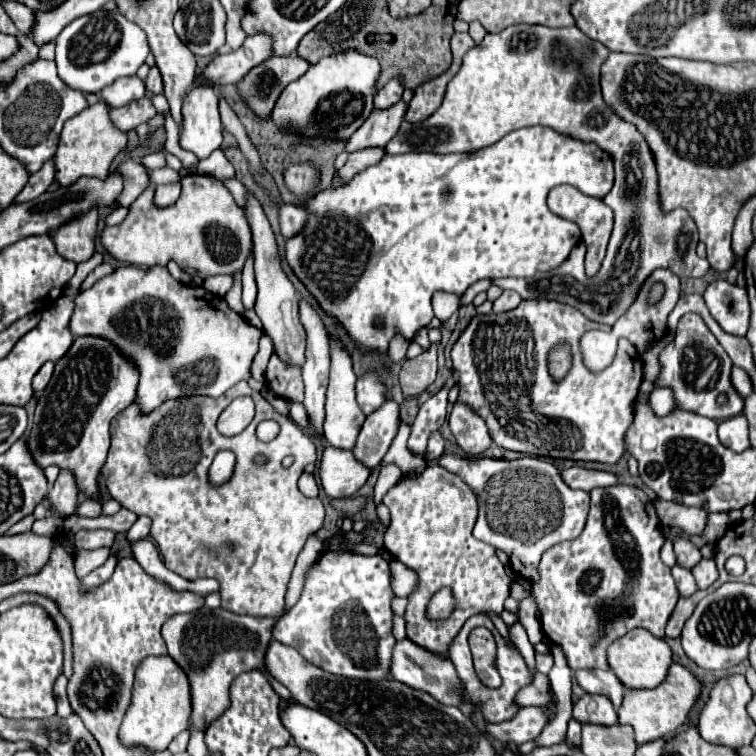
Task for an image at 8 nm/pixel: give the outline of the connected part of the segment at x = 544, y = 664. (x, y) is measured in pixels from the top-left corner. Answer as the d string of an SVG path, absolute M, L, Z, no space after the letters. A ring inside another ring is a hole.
M536 654L536 670L542 672L542 674L548 674L554 666L554 660L552 660L552 654Z

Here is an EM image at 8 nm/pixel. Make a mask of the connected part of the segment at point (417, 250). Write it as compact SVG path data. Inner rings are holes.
M528 126L510 132L502 140L498 140L492 146L486 146L476 152L468 154L428 154L428 152L408 152L408 154L396 154L396 156L384 156L378 164L366 168L364 172L356 174L346 186L340 188L326 188L314 200L310 200L308 208L308 228L300 232L298 236L286 240L286 258L296 276L306 284L306 288L312 292L312 296L320 302L320 306L334 318L342 322L346 332L362 346L366 354L384 354L388 350L390 338L400 332L406 338L412 338L414 332L422 326L430 324L430 298L434 290L448 290L454 294L464 294L470 284L474 284L480 278L506 278L506 276L518 276L518 278L530 278L538 272L548 272L558 268L576 246L576 234L580 242L580 228L574 226L574 222L564 220L550 212L546 198L550 188L558 184L572 184L580 192L604 198L612 184L614 184L614 162L606 150L602 150L594 142L584 142L566 134L556 132L554 128L546 126Z

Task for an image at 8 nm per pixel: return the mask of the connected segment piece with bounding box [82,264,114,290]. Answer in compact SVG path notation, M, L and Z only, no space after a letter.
M100 264L100 266L96 266L96 268L94 268L94 272L90 272L90 274L88 274L88 282L84 282L84 284L82 284L82 288L84 288L84 290L86 290L86 288L90 288L90 286L92 286L96 280L100 280L102 276L112 274L112 270L114 270L114 268L112 268L110 264Z

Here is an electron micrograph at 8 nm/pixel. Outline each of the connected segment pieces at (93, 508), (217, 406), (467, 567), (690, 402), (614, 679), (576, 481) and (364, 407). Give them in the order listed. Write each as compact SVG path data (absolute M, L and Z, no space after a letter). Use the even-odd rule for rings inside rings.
M86 500L78 506L78 514L80 516L90 516L90 518L96 518L102 514L102 504L96 502L96 500Z
M238 382L234 388L230 388L230 392L226 392L220 398L184 396L176 400L166 400L150 414L142 414L138 402L134 402L112 420L110 436L112 446L106 464L102 466L102 476L106 480L108 494L134 514L144 514L152 518L150 536L154 538L166 568L180 574L186 580L216 578L220 582L222 606L230 612L274 620L284 616L286 592L296 564L296 556L300 554L308 534L318 532L324 520L322 502L302 496L302 492L296 486L300 474L304 472L304 466L316 462L314 440L308 434L304 434L302 428L294 424L290 418L278 414L260 392L254 392L248 386L248 382ZM236 396L250 396L256 402L256 416L244 432L228 438L216 430L216 420L220 412ZM260 420L276 420L280 424L280 434L276 436L276 440L260 442L256 438L256 426ZM220 450L232 450L236 454L234 476L224 486L210 486L208 468L214 460L214 454L218 454ZM256 452L266 454L266 466L252 464ZM290 454L296 460L290 468L284 468L282 458Z
M426 466L418 476L410 476L392 486L382 502L390 508L384 548L396 560L416 570L420 578L414 596L408 598L410 604L404 618L412 624L408 624L406 636L424 648L446 654L450 640L470 616L490 610L500 614L504 610L512 578L500 564L496 550L472 536L478 504L474 492L458 476L448 474L438 466ZM440 588L452 588L456 606L448 618L430 620L426 618L426 608Z
M714 334L710 336L682 336L686 342L672 342L670 348L662 352L662 376L658 376L656 386L670 386L674 388L676 394L676 408L696 412L700 416L708 416L712 420L726 420L742 412L744 408L744 398L734 390L732 380L730 380L730 370L732 362L726 356L724 348L714 348L718 340ZM698 376L702 376L702 382L692 382ZM720 392L728 394L728 404L726 406L716 406L716 396Z
M576 672L576 680L586 692L608 696L616 708L622 704L626 686L614 672Z
M572 466L568 470L562 470L562 478L566 480L566 484L570 488L576 490L590 490L596 486L614 486L618 484L616 474L612 472L602 472L602 470L588 470L588 468L580 468L580 466Z
M364 376L356 382L356 400L364 414L374 412L384 400L384 386L378 376Z

